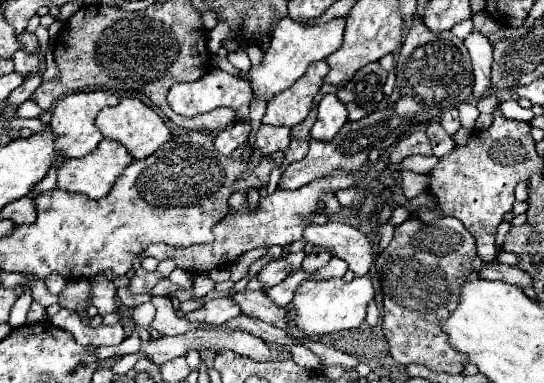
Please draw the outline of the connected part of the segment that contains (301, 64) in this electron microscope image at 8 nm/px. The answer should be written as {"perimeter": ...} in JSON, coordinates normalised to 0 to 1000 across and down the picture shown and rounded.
{"perimeter":[[[531,42],[513,52],[509,68],[502,73],[498,115],[494,115],[494,131],[487,136],[483,167],[465,172],[461,188],[458,188],[469,256],[472,251],[483,251],[491,261],[502,256],[506,245],[528,235],[546,204],[553,204],[568,167],[597,157],[608,136],[616,136],[627,120],[631,73],[634,73],[634,47],[612,47],[601,63],[586,63],[586,68],[550,63],[550,57],[535,52]]]}

